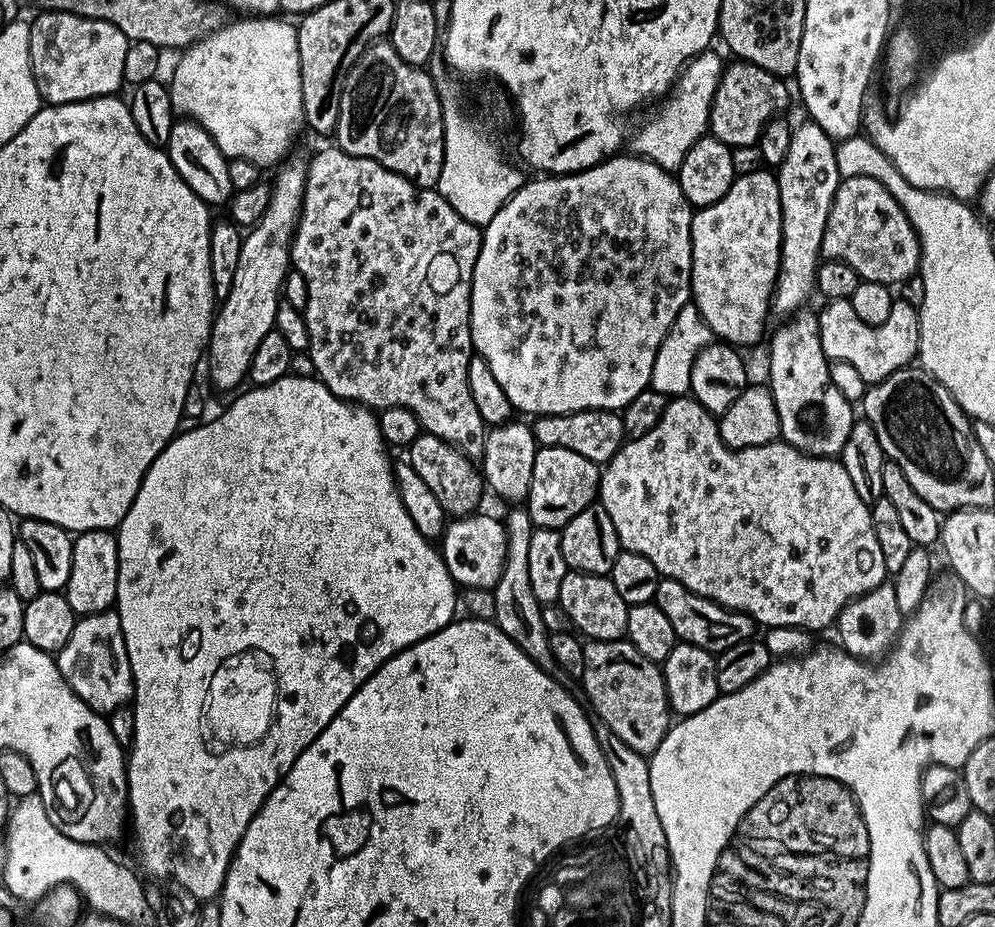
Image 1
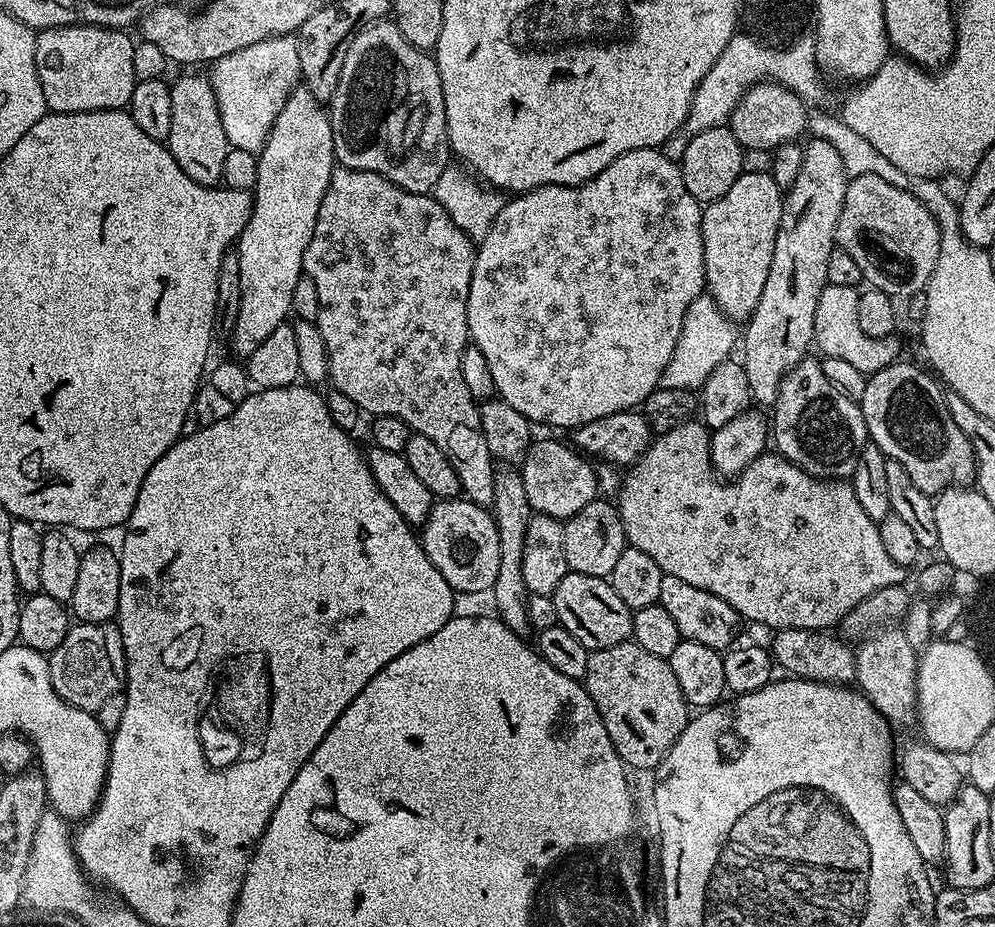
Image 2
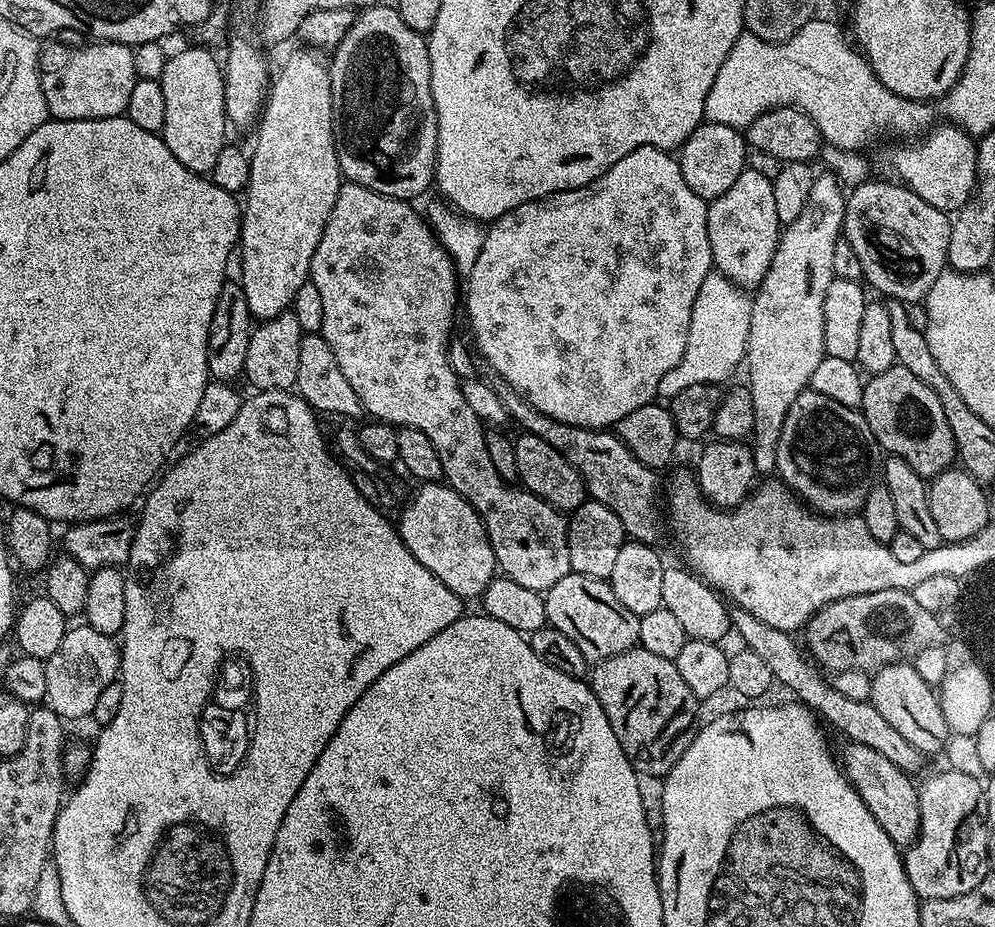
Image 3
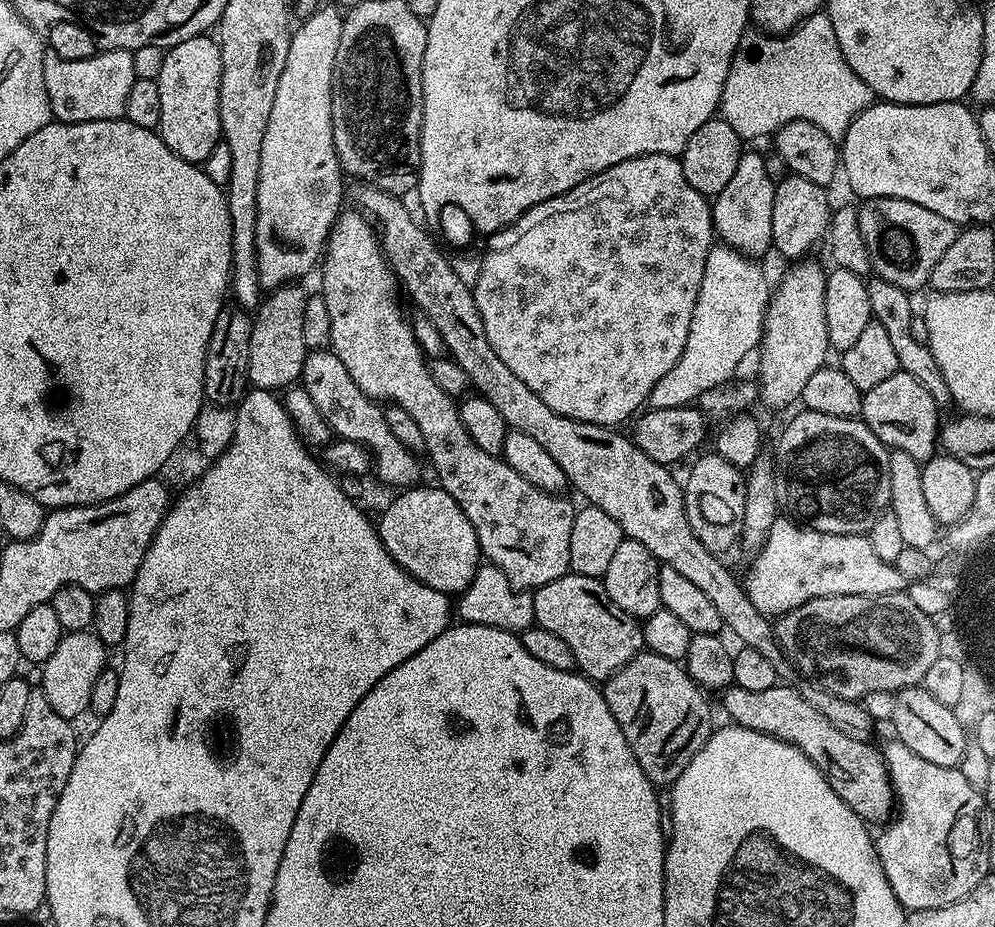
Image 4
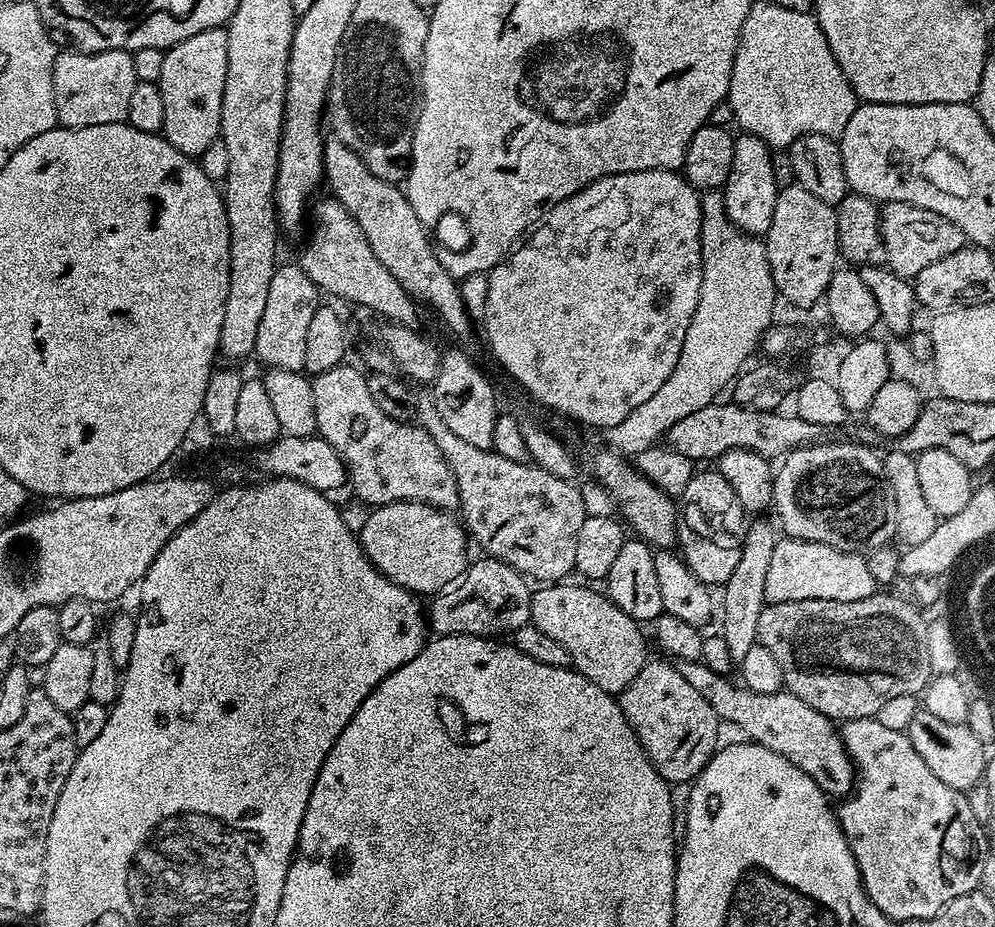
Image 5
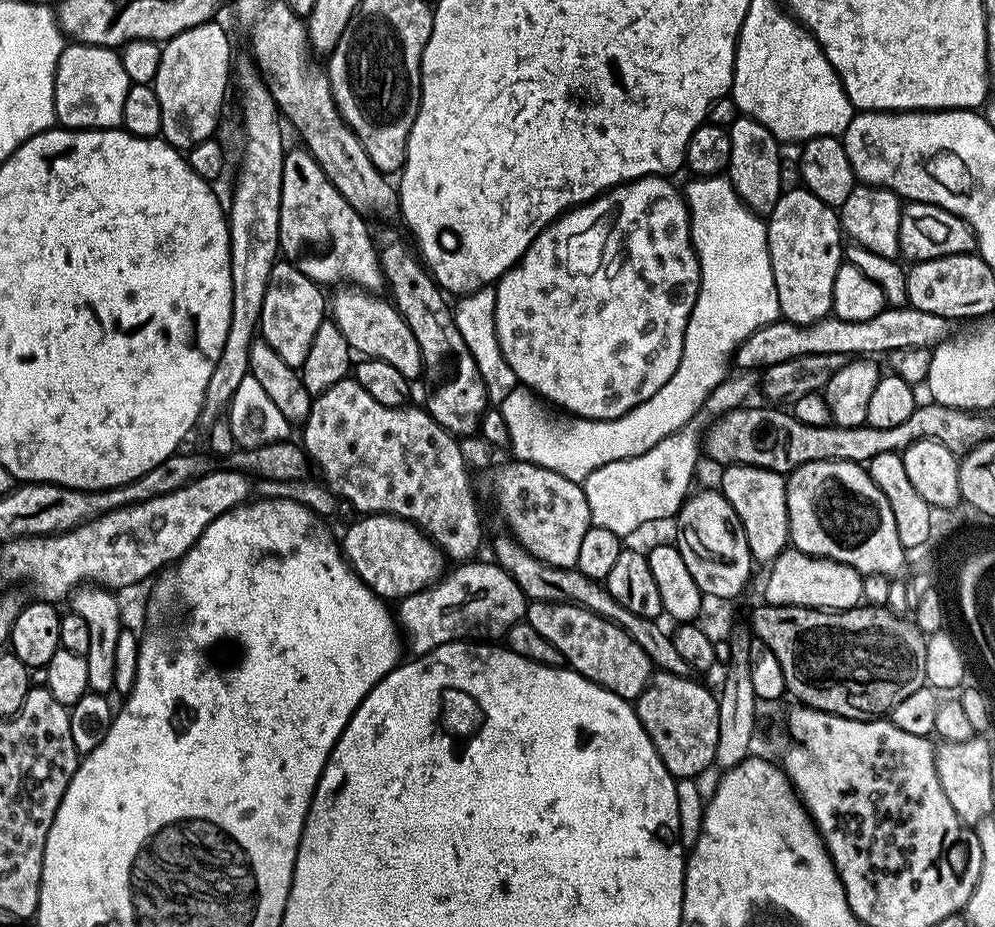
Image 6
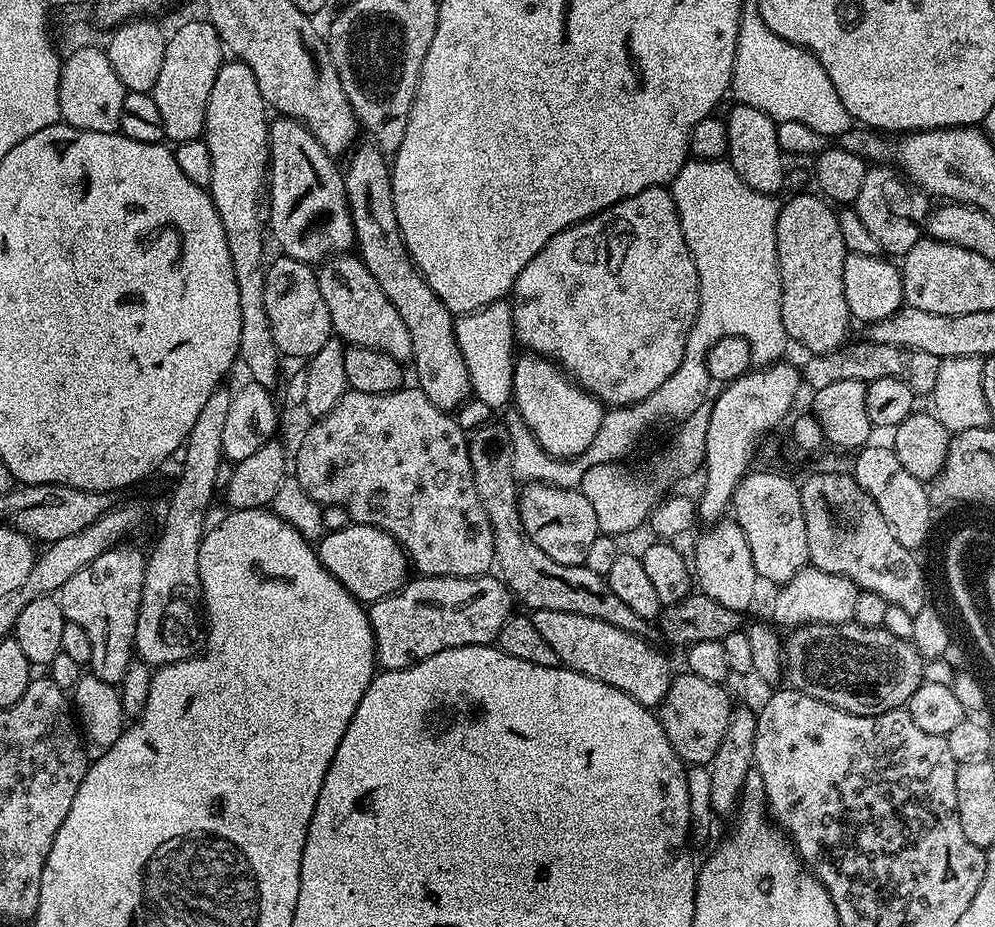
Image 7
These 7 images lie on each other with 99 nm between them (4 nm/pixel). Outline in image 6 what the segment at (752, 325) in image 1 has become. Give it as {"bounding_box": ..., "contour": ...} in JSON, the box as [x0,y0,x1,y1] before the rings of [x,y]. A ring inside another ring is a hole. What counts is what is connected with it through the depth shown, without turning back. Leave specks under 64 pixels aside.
{"bounding_box":[726,118,782,214],"contour":[[[736,118],[728,128],[730,138],[730,162],[726,175],[731,180],[734,190],[742,198],[742,202],[753,212],[767,214],[774,210],[781,190],[779,188],[779,166],[782,159],[781,141],[766,130],[757,120]]]}

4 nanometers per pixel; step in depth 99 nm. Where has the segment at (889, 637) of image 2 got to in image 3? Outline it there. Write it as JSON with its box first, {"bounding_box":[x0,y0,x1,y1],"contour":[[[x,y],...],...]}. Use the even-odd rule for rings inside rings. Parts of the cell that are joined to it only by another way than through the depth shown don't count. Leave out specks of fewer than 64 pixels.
{"bounding_box":[872,662,950,754],"contour":[[[903,662],[888,664],[875,670],[872,676],[872,705],[910,742],[918,746],[918,750],[925,754],[945,751],[945,744],[950,737],[950,729],[946,718],[942,714],[939,695],[934,691],[933,685],[926,683],[918,674],[915,663]]]}

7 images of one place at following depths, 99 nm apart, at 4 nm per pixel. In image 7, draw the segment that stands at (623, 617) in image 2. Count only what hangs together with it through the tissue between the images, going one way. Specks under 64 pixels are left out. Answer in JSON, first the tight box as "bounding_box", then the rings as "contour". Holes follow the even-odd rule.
{"bounding_box":[531,608,674,709],"contour":[[[538,608],[531,613],[531,617],[542,638],[546,638],[554,654],[558,654],[563,667],[572,668],[630,694],[630,698],[637,700],[643,708],[655,709],[664,703],[664,696],[674,679],[674,671],[668,665],[667,658],[654,645],[648,644],[652,642],[645,637],[618,630],[618,626],[610,626],[610,622],[582,614]]]}

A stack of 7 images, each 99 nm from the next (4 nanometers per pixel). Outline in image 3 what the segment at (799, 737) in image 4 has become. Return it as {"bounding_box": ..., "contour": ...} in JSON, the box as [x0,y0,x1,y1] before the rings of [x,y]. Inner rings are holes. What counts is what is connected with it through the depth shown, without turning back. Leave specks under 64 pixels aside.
{"bounding_box":[838,742,921,848],"contour":[[[851,742],[843,746],[844,753],[839,753],[838,760],[844,775],[866,802],[867,809],[874,814],[882,830],[897,847],[907,848],[920,835],[921,806],[917,781],[909,773],[898,770],[898,766],[894,766],[894,762],[889,762],[883,754],[878,754],[878,750],[870,750],[870,746]]]}

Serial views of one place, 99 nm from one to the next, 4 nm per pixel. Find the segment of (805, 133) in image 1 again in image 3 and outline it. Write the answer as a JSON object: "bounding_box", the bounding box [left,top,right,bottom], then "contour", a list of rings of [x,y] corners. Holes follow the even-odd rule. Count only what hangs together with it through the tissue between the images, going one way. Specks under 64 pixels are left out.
{"bounding_box":[746,174,846,473],"contour":[[[831,174],[817,175],[810,186],[810,198],[802,206],[802,214],[794,222],[783,225],[780,241],[774,250],[774,262],[766,270],[759,288],[752,296],[750,314],[750,334],[746,353],[750,398],[754,398],[754,426],[750,437],[750,447],[757,473],[776,472],[778,462],[778,438],[782,438],[782,426],[786,422],[786,413],[794,398],[802,394],[811,385],[814,369],[824,357],[824,339],[822,338],[822,302],[826,302],[826,289],[832,281],[834,270],[834,246],[842,238],[844,231],[844,206],[846,192],[839,180]]]}

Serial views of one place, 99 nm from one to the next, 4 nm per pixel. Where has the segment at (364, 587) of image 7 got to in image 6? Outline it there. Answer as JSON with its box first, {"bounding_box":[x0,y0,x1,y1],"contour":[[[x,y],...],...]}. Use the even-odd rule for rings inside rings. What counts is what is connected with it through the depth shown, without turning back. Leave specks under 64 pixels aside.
{"bounding_box":[342,514,446,602],"contour":[[[364,514],[344,532],[342,536],[342,551],[344,559],[356,571],[358,578],[371,590],[374,595],[385,602],[399,602],[410,594],[430,588],[437,580],[445,575],[446,557],[428,536],[410,520],[403,520],[397,516],[387,514]]]}

